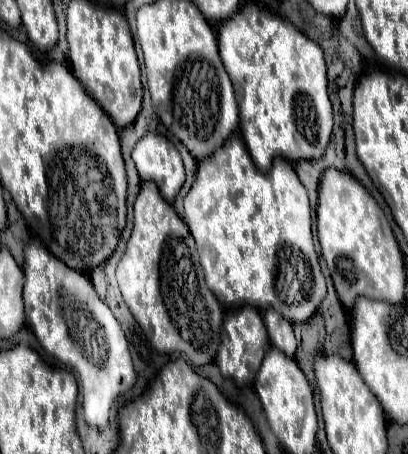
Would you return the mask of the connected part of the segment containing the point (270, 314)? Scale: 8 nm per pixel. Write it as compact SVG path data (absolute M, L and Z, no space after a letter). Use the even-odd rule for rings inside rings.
M267 309L263 315L271 345L279 347L285 355L293 357L295 349L297 349L297 341L293 335L293 325L291 321L287 321L283 315L279 315L275 309Z

